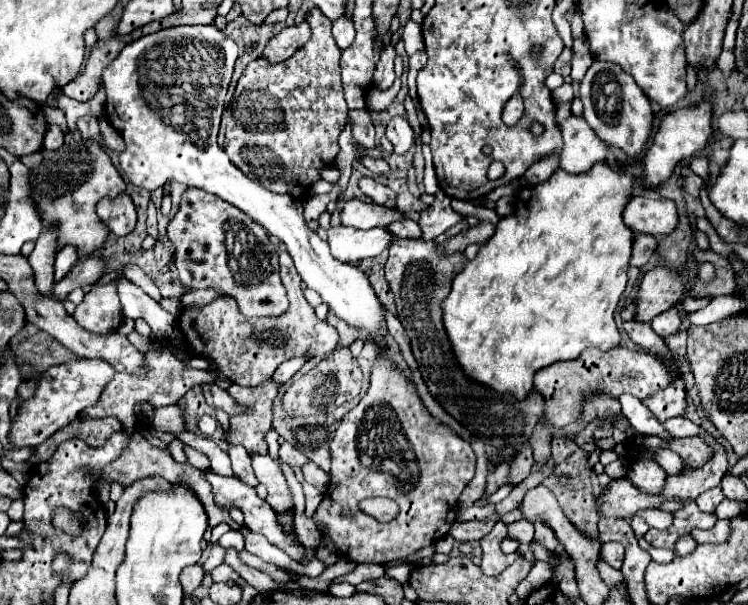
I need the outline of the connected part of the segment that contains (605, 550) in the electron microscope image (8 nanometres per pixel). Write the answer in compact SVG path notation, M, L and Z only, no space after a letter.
M607 542L602 545L602 557L608 565L620 570L625 557L625 548L618 542Z

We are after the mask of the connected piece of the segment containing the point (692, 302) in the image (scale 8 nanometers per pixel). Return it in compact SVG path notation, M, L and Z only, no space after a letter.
M686 295L684 299L680 299L680 307L682 307L682 311L690 313L690 311L698 311L698 309L706 307L708 301L710 301L710 297L706 297L706 299L692 299L692 297Z

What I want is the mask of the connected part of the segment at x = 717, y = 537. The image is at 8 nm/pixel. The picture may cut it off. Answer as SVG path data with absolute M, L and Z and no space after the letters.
M716 521L716 525L712 529L692 529L692 537L698 543L724 543L728 541L728 533L730 533L730 521Z

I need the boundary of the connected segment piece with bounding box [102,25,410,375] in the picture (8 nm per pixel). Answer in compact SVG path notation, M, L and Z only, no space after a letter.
M214 25L170 27L128 43L102 73L108 95L104 117L126 141L126 151L120 155L122 171L130 183L148 191L164 187L168 181L178 181L214 193L242 209L284 243L306 287L320 293L340 319L352 327L364 327L370 341L390 345L386 355L410 375L398 345L386 327L380 327L384 307L368 277L358 267L332 257L328 243L306 225L300 201L264 189L232 165L228 155L218 147L216 135L236 59L236 43Z

